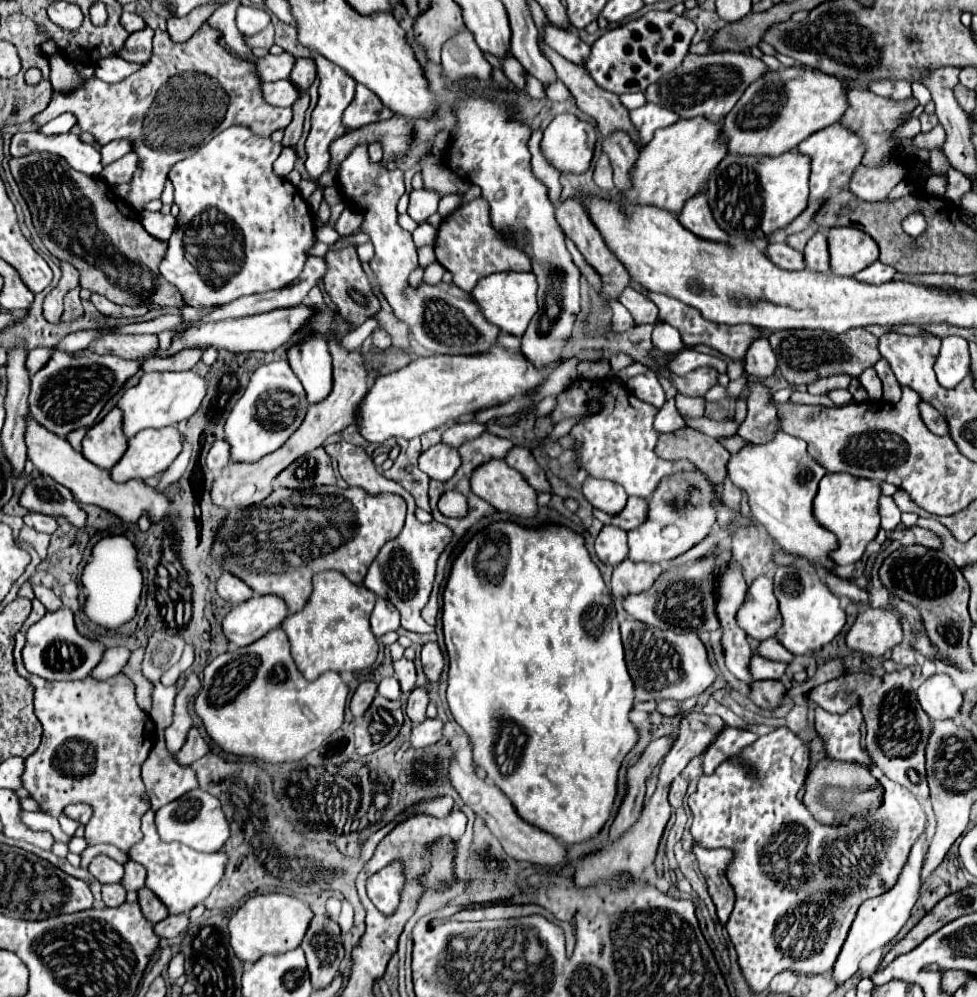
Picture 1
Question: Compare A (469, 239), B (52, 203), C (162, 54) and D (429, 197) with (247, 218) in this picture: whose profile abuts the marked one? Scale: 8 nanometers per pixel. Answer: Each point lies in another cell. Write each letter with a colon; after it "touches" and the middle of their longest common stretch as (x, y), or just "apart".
A: apart
B: touches (167, 280)
C: touches (216, 136)
D: apart

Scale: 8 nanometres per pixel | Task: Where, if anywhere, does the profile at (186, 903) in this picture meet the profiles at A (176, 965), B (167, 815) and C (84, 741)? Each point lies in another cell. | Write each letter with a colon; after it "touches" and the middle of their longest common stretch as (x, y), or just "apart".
A: apart
B: touches (180, 842)
C: touches (141, 831)

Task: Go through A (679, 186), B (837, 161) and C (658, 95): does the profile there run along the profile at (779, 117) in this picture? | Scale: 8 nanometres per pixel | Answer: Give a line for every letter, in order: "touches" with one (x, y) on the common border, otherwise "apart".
A: touches (726, 138)
B: touches (817, 130)
C: touches (742, 94)

